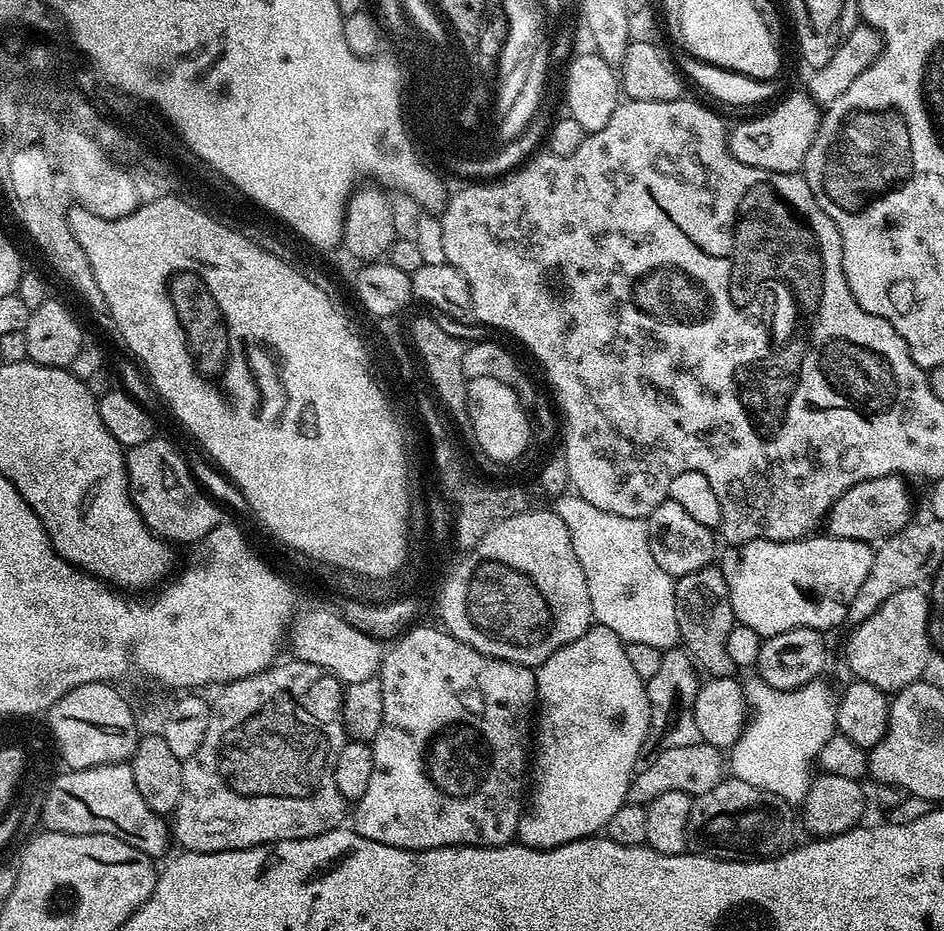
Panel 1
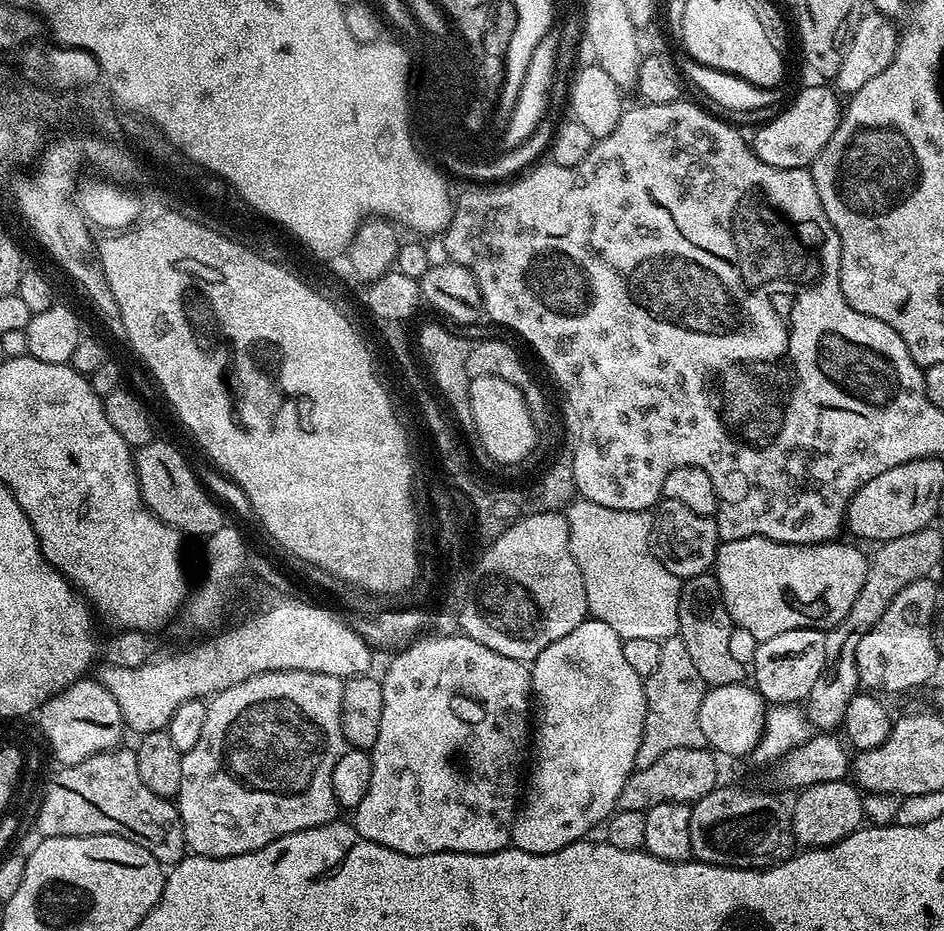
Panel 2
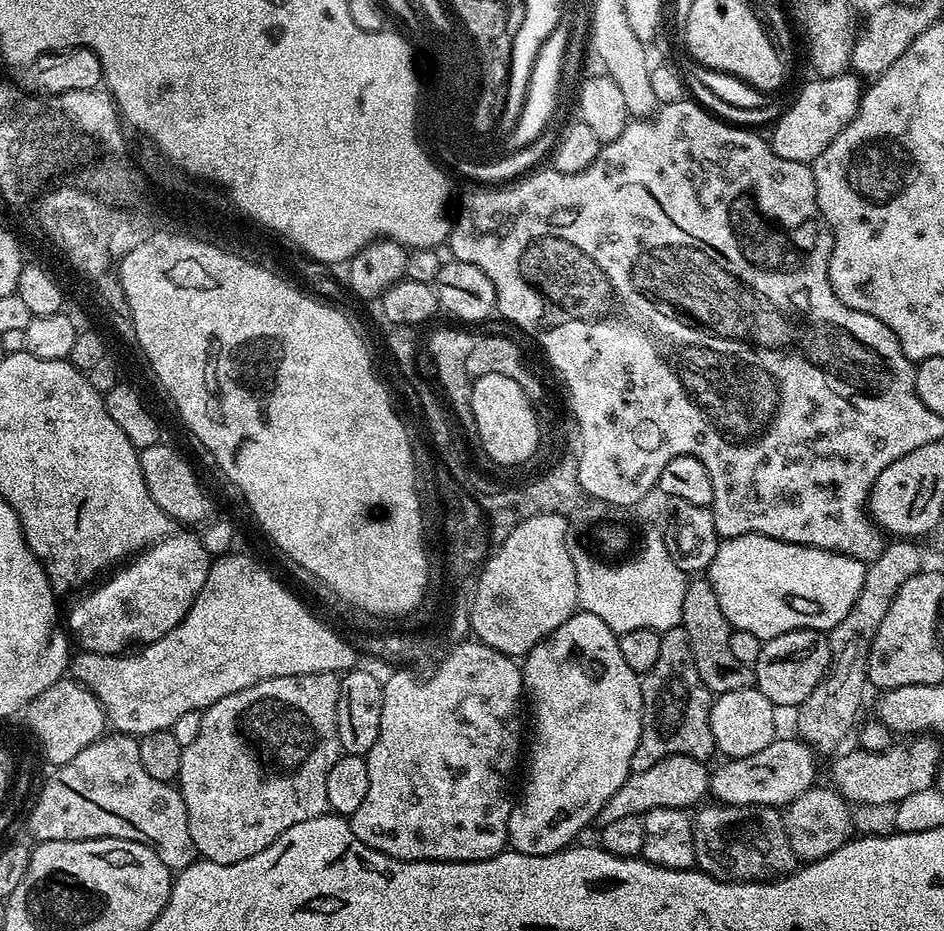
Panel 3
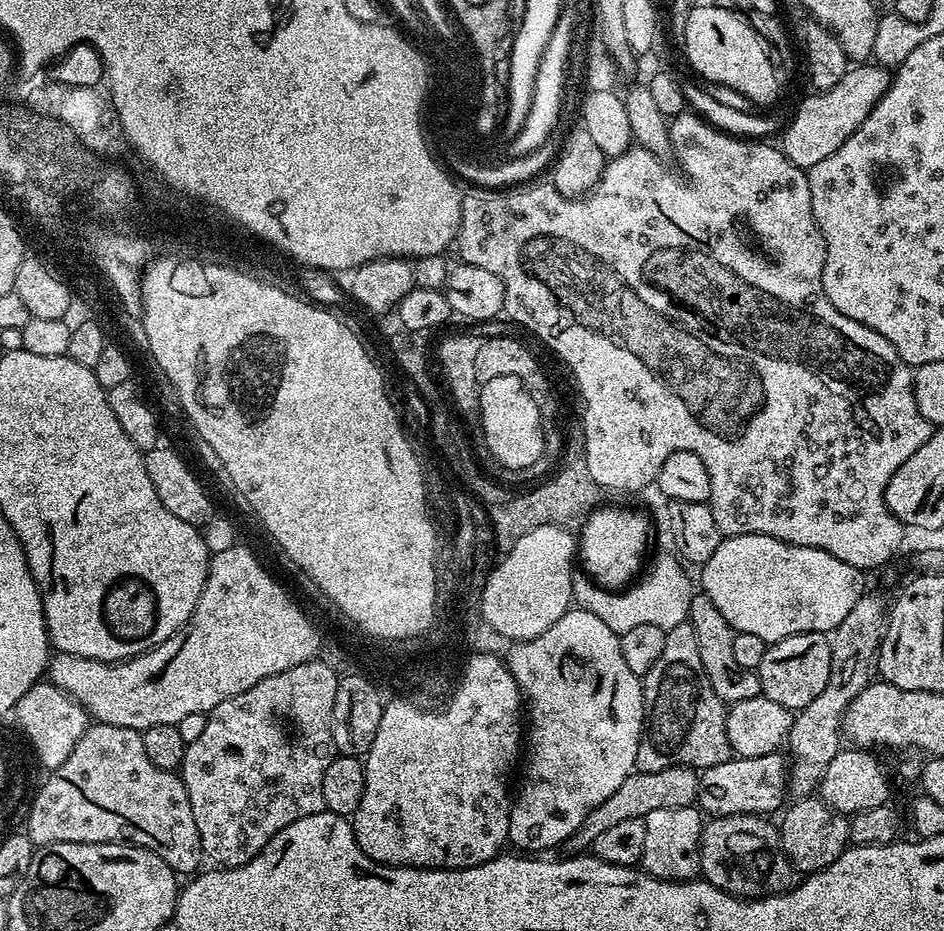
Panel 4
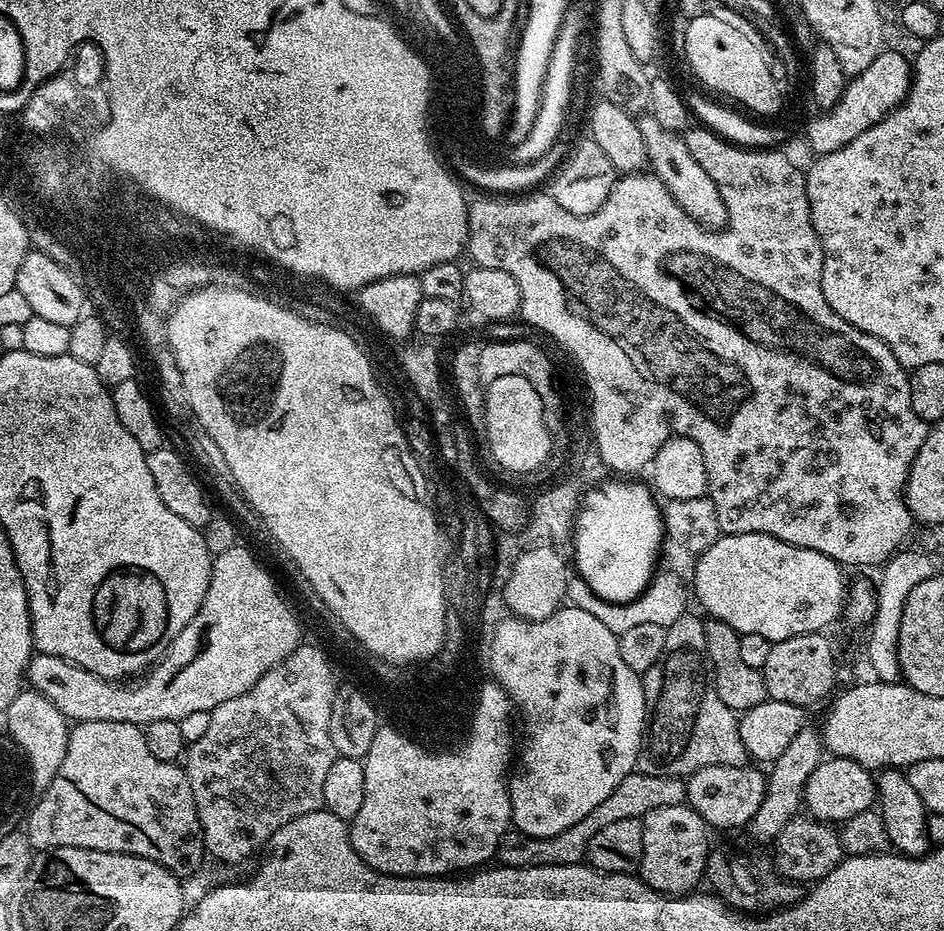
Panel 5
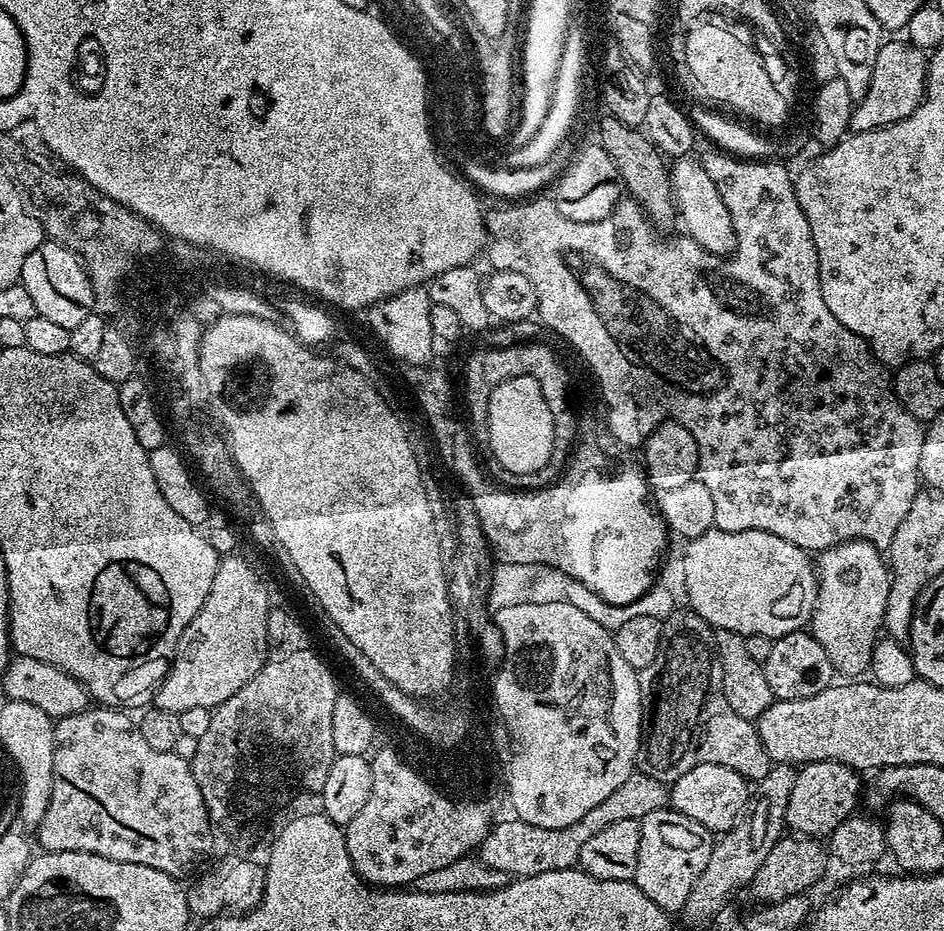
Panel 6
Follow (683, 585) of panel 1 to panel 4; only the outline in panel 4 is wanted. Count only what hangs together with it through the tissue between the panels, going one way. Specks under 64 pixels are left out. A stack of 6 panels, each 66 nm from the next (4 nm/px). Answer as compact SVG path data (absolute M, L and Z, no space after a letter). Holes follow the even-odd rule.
M693 595L687 623L692 625L694 638L698 638L698 655L702 657L702 670L706 670L706 678L710 678L710 686L714 686L714 694L718 694L718 698L724 701L725 705L746 702L746 698L761 695L759 675L735 662L733 645L736 633L732 631L730 622L722 618L718 606L714 606L714 602L710 602L708 596Z

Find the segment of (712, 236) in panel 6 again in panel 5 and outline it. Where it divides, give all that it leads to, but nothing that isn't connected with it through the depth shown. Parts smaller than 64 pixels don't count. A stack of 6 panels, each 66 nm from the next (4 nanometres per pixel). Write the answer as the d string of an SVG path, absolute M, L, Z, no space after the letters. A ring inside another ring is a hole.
M644 114L637 119L638 130L642 130L642 142L646 146L647 159L650 161L651 171L666 186L666 190L671 194L673 202L688 215L696 224L703 224L709 230L720 230L727 225L728 211L726 202L722 202L720 187L698 166L698 158L690 154L681 135L666 130L659 125L658 118L650 114Z

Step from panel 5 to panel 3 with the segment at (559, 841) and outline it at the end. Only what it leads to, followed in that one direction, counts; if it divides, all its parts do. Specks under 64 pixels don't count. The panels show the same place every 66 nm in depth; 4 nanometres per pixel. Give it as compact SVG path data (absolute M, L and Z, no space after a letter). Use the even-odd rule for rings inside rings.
M671 756L662 758L662 762L654 762L650 770L629 772L626 782L622 782L622 786L618 786L616 793L602 806L598 817L599 823L605 825L631 816L643 818L650 810L659 808L688 810L691 809L691 804L699 805L710 792L710 768L707 768L708 766L705 761L695 760L689 756Z

